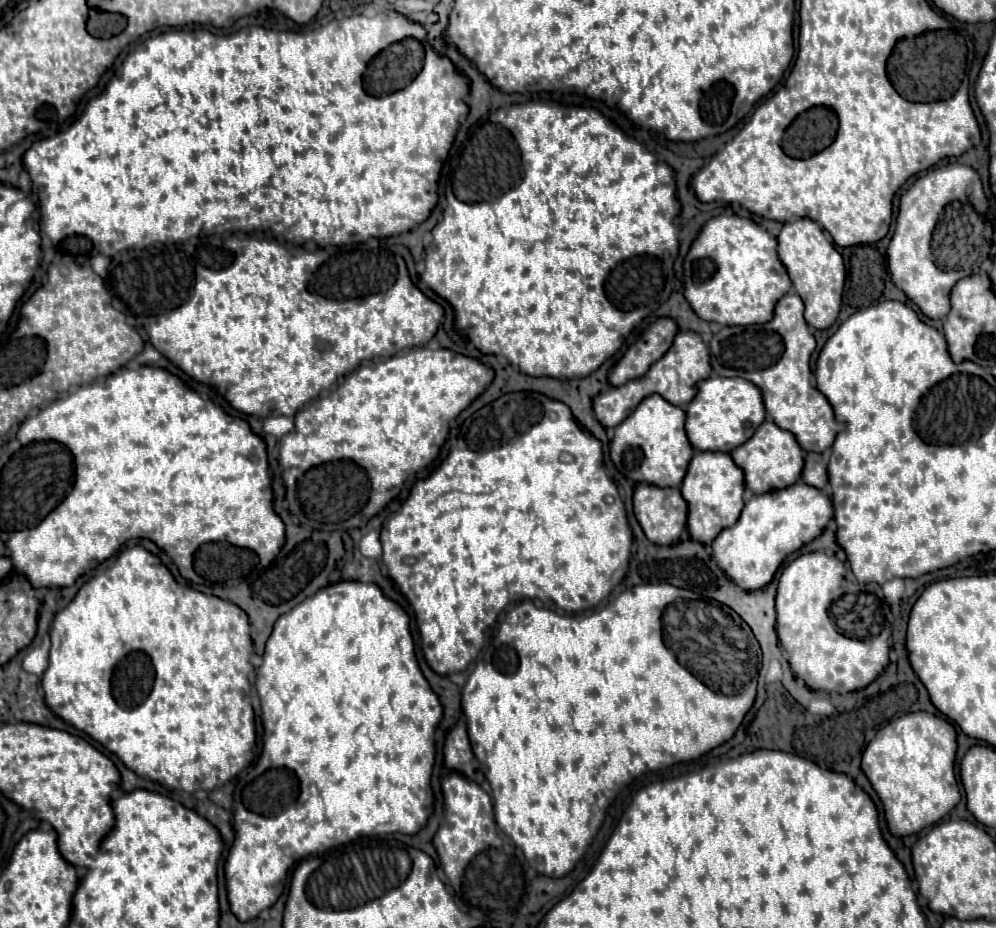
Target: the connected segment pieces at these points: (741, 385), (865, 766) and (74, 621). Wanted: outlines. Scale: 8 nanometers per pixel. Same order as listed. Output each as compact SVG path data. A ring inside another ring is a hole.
M709 377L699 381L695 399L687 405L687 437L697 451L725 451L731 453L743 445L763 423L765 405L757 385L741 377Z
M925 711L907 713L899 719L889 721L883 729L877 731L875 739L867 745L863 753L861 769L865 771L873 789L883 801L885 817L893 835L903 837L919 833L921 829L941 821L961 801L959 783L955 777L955 755L957 755L957 731L947 719L939 715L931 715Z
M134 545L121 551L113 561L113 565L108 567L103 575L97 575L91 581L87 581L79 589L75 599L63 611L57 613L49 635L51 635L49 667L41 679L47 705L55 715L71 723L75 729L85 731L95 741L105 745L137 775L149 777L153 781L159 781L161 785L183 789L189 793L197 789L211 791L233 779L253 759L257 731L255 731L255 711L251 703L251 683L249 683L249 673L253 671L253 665L249 663L253 653L253 641L251 641L251 625L247 613L231 601L219 599L215 595L205 595L197 589L191 589L189 585L177 583L171 571L163 565L163 561L145 547Z

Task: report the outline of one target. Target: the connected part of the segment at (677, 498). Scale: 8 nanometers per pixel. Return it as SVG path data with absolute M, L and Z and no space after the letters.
M649 483L637 485L633 495L633 511L645 535L655 545L673 545L687 527L687 501L683 499L681 491L673 487L657 487Z

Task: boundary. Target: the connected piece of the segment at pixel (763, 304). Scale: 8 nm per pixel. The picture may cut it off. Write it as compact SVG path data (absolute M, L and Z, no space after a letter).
M739 215L713 217L685 257L685 299L705 321L753 325L773 319L775 303L791 289L791 279L777 255L777 239L761 225Z

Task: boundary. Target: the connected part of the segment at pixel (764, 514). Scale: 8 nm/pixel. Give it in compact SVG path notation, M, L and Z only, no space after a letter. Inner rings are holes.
M797 481L785 489L751 495L741 511L739 521L733 527L723 529L713 541L713 557L737 585L743 585L751 591L761 589L773 579L787 555L823 533L831 517L831 497L803 481Z

